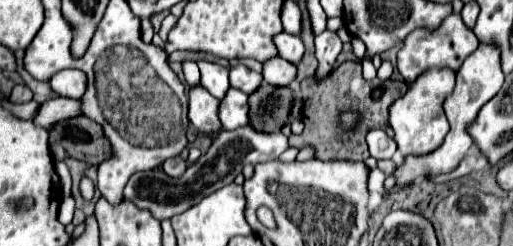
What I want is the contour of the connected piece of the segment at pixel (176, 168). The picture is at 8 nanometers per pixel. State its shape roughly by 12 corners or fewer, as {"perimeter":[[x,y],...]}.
{"perimeter":[[181,156],[163,162],[169,176],[181,176],[187,162]]}

